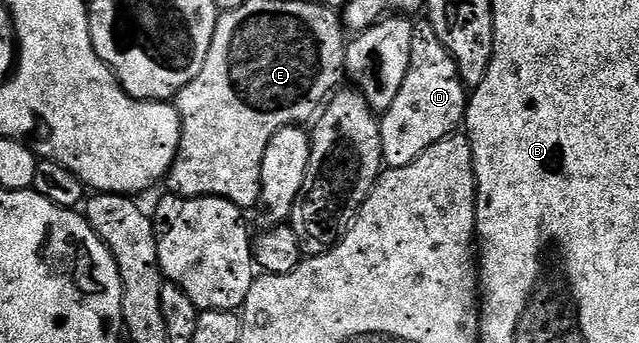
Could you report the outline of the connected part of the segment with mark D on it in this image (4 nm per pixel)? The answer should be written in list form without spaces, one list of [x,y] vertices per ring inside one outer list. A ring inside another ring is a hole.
[[[419,21],[412,32],[412,64],[408,64],[408,76],[404,76],[404,84],[396,95],[396,100],[392,100],[392,108],[388,108],[380,118],[383,163],[391,170],[404,168],[437,142],[449,138],[463,125],[467,101],[468,87],[462,83],[456,60],[452,60],[448,48],[440,44],[440,36],[436,36],[429,21]]]

